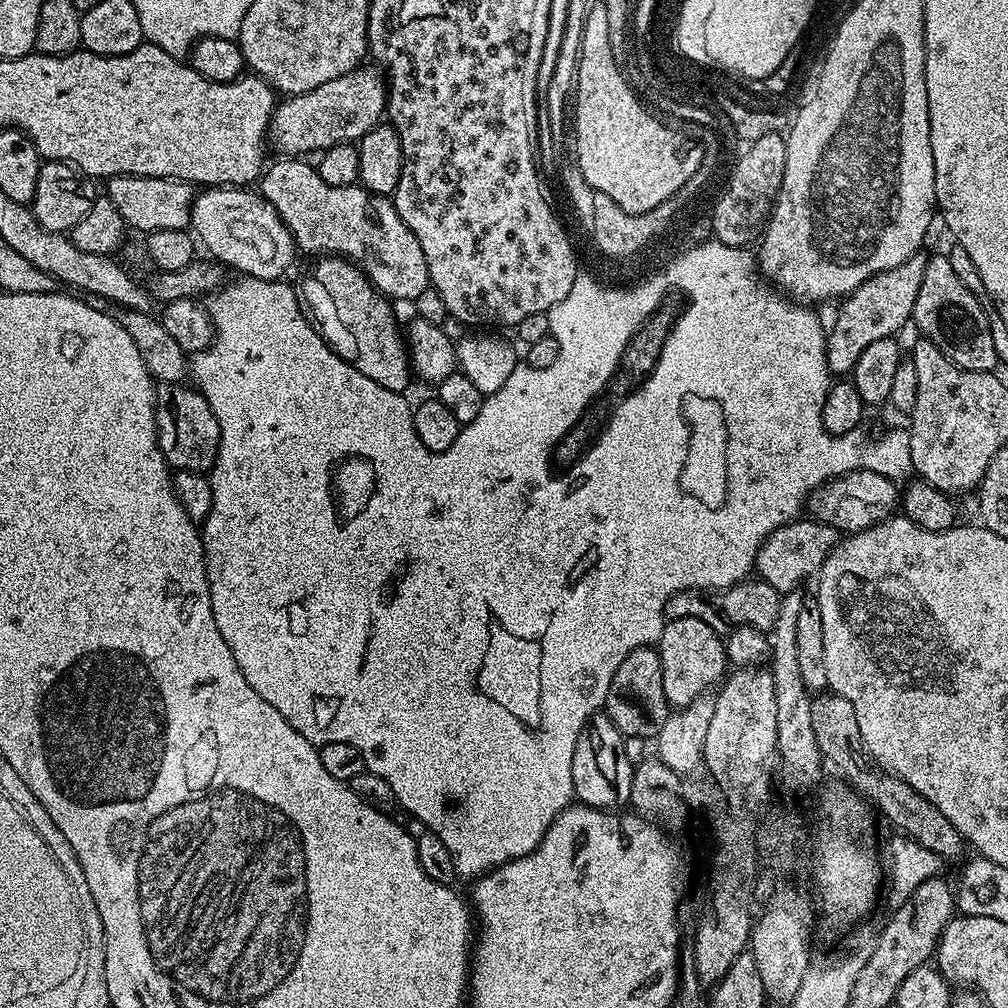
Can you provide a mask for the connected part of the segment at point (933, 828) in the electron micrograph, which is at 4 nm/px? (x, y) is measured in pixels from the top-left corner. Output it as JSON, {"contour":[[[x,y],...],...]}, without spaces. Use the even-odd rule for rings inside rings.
{"contour":[[[833,692],[815,695],[811,702],[810,718],[813,719],[814,736],[825,761],[845,777],[853,791],[863,796],[898,828],[906,832],[917,844],[930,849],[938,858],[956,858],[966,849],[964,838],[958,834],[950,820],[932,802],[918,794],[905,780],[881,768],[864,746],[854,706],[846,698]]]}

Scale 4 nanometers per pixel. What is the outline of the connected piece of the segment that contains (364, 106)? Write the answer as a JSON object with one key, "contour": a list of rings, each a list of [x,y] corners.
{"contour":[[[361,66],[334,82],[325,82],[309,92],[284,98],[272,110],[267,143],[288,158],[304,158],[307,152],[323,153],[326,148],[360,141],[381,123],[388,106],[386,76],[379,67]]]}

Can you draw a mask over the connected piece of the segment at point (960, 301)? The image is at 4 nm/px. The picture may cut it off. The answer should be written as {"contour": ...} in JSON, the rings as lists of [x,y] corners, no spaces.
{"contour":[[[947,255],[928,256],[928,265],[922,274],[922,287],[914,302],[911,323],[916,324],[919,335],[934,342],[950,362],[962,366],[962,370],[996,372],[998,361],[994,350],[994,334],[990,334],[989,309],[970,294],[954,266],[950,266]]]}

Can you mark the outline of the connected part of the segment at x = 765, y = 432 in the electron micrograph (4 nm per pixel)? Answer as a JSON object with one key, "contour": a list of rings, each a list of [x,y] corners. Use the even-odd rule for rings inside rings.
{"contour":[[[708,242],[704,248],[688,252],[684,260],[675,260],[672,268],[664,271],[664,276],[643,280],[625,292],[603,291],[597,284],[578,278],[574,286],[570,286],[570,294],[566,294],[566,298],[562,298],[562,302],[558,302],[548,312],[549,333],[560,343],[558,359],[552,365],[546,366],[546,370],[538,370],[526,362],[520,362],[501,389],[485,395],[482,410],[478,410],[478,418],[461,427],[458,438],[454,438],[454,446],[450,446],[450,450],[445,452],[431,452],[426,450],[426,446],[422,446],[412,421],[413,405],[407,404],[401,393],[386,390],[386,386],[378,386],[374,378],[366,378],[366,374],[362,374],[352,363],[341,358],[333,345],[325,342],[310,323],[297,289],[293,285],[291,288],[290,285],[284,284],[283,279],[259,280],[253,276],[241,275],[233,284],[225,283],[207,301],[208,316],[212,319],[214,329],[212,345],[191,357],[190,376],[191,379],[196,379],[195,387],[206,398],[210,410],[214,410],[214,418],[218,418],[220,427],[218,454],[210,473],[212,509],[202,525],[204,561],[214,622],[218,622],[218,630],[226,646],[230,646],[234,662],[238,662],[238,670],[242,670],[246,682],[254,686],[254,690],[258,690],[258,694],[262,694],[262,698],[266,698],[270,706],[274,706],[276,716],[283,723],[294,726],[294,730],[298,730],[298,734],[302,734],[302,738],[306,738],[311,744],[319,746],[330,742],[350,742],[350,746],[357,748],[364,759],[365,769],[378,774],[378,778],[386,778],[386,782],[390,782],[397,805],[401,809],[405,808],[412,820],[421,820],[431,832],[442,838],[442,846],[446,846],[446,850],[450,850],[450,858],[454,858],[457,877],[479,878],[506,862],[530,854],[540,845],[554,818],[558,818],[558,814],[562,814],[564,809],[573,803],[572,771],[574,746],[578,746],[578,734],[582,734],[582,726],[586,726],[590,717],[603,709],[610,690],[610,682],[614,682],[614,674],[618,674],[618,666],[622,666],[626,654],[630,654],[630,650],[647,648],[659,641],[666,623],[664,607],[668,599],[674,594],[689,590],[705,590],[704,588],[727,590],[732,585],[749,579],[764,539],[774,530],[778,530],[778,526],[797,519],[805,511],[812,491],[821,488],[829,480],[845,476],[848,472],[857,472],[859,468],[888,476],[895,481],[899,481],[900,476],[907,477],[912,472],[910,434],[903,427],[892,428],[881,436],[867,436],[864,430],[841,436],[831,436],[828,433],[826,426],[822,424],[822,402],[830,387],[830,373],[824,357],[825,325],[824,328],[820,325],[819,318],[808,309],[811,307],[795,299],[785,298],[771,283],[760,281],[756,277],[756,272],[752,272],[752,259],[744,256],[743,250],[736,250],[734,246],[726,245],[720,248],[720,245],[722,244]]]}

